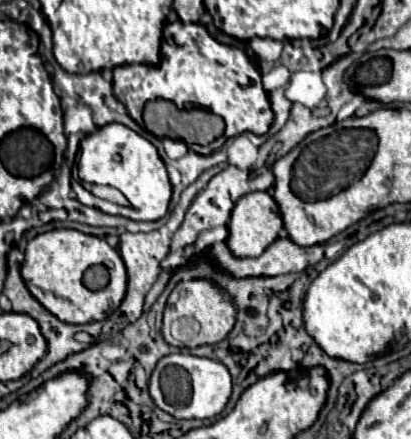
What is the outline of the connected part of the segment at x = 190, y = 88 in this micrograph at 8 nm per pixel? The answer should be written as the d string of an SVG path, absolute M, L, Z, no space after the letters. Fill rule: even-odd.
M180 20L166 23L162 37L160 64L124 64L114 68L114 96L128 108L130 116L140 126L144 102L164 98L174 102L178 108L190 108L190 104L194 104L224 118L225 134L206 146L189 146L190 150L198 154L208 155L215 152L223 147L228 138L242 132L268 132L274 112L270 108L268 94L262 88L261 73L244 50L216 42L199 23L182 24Z

